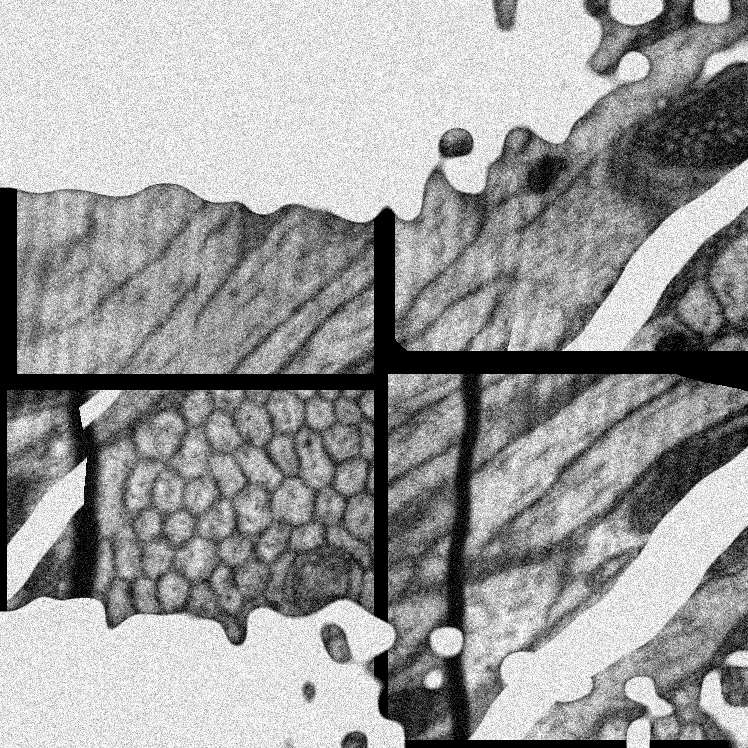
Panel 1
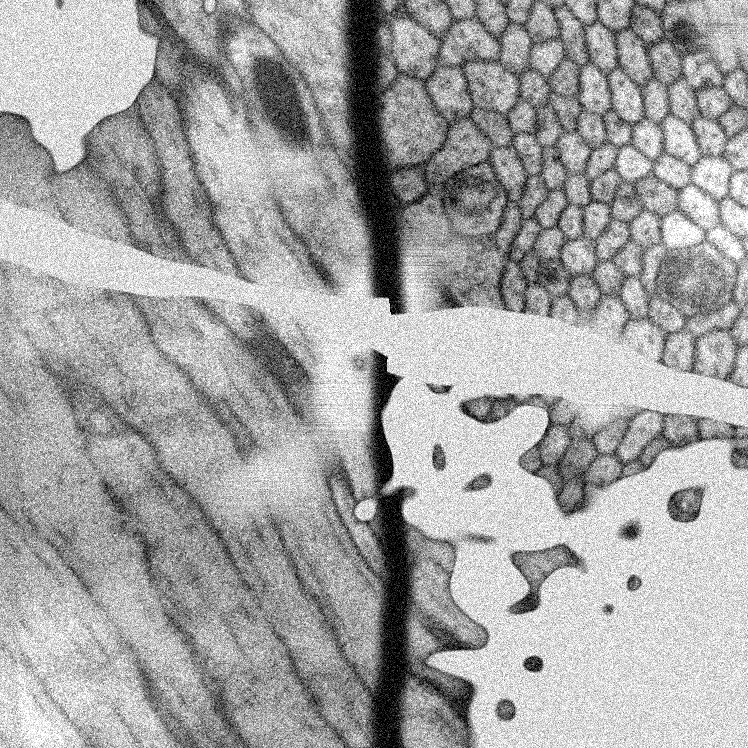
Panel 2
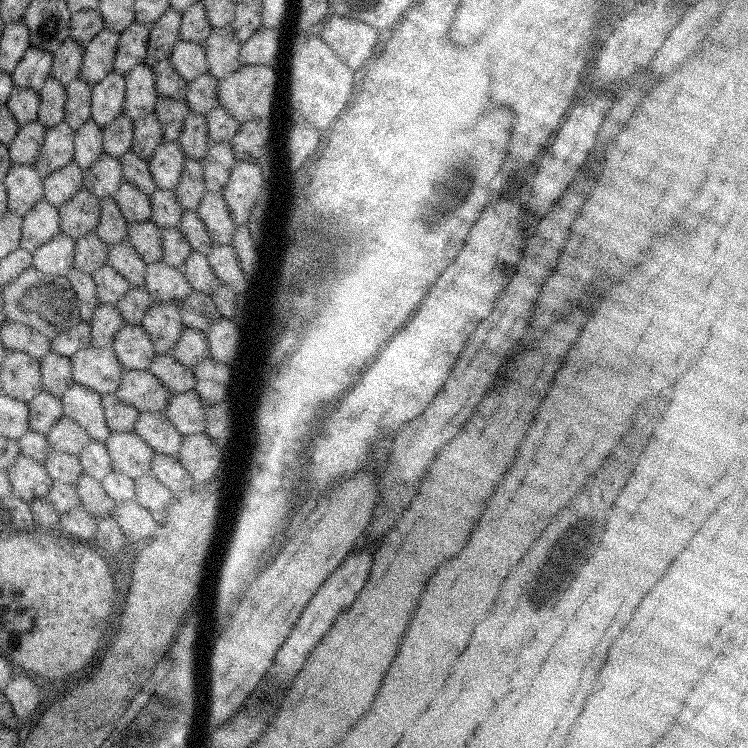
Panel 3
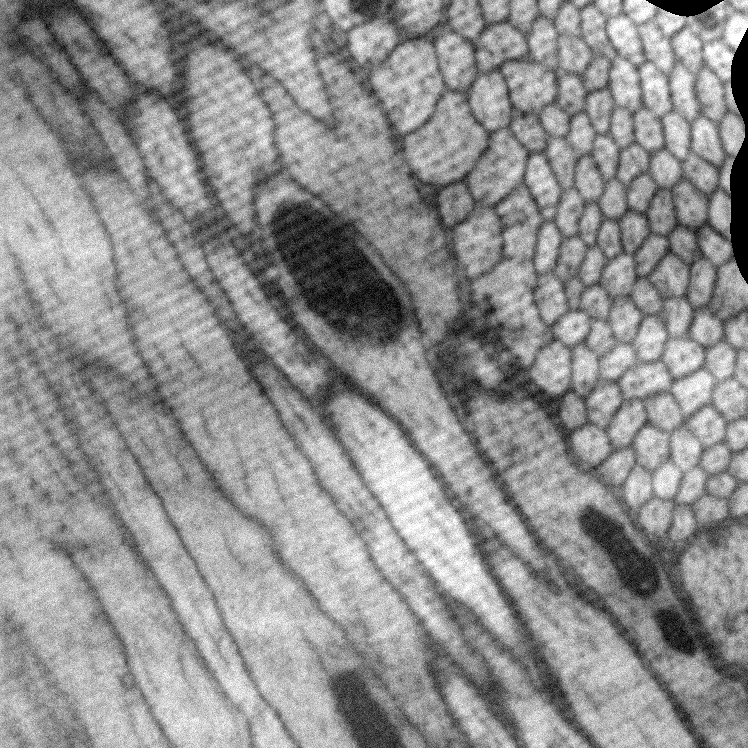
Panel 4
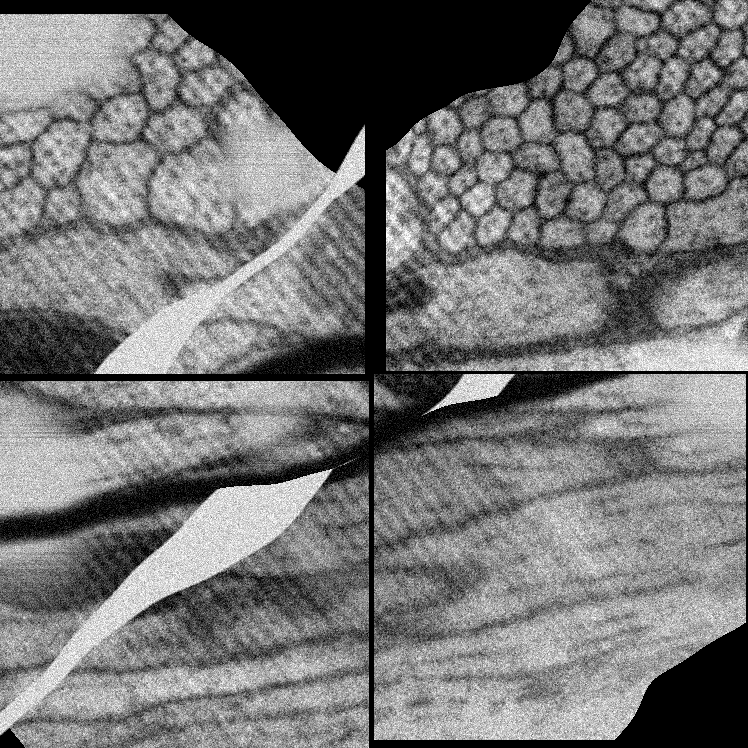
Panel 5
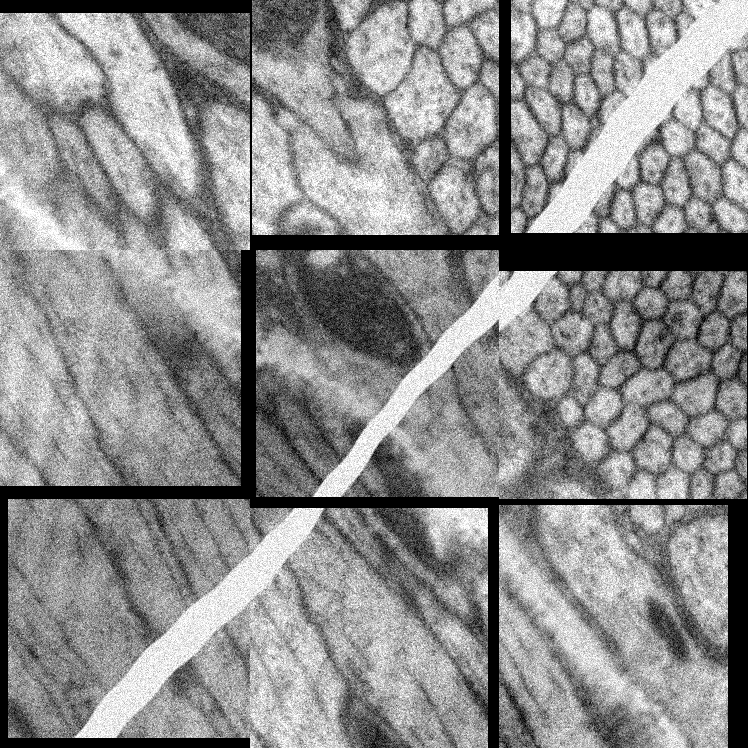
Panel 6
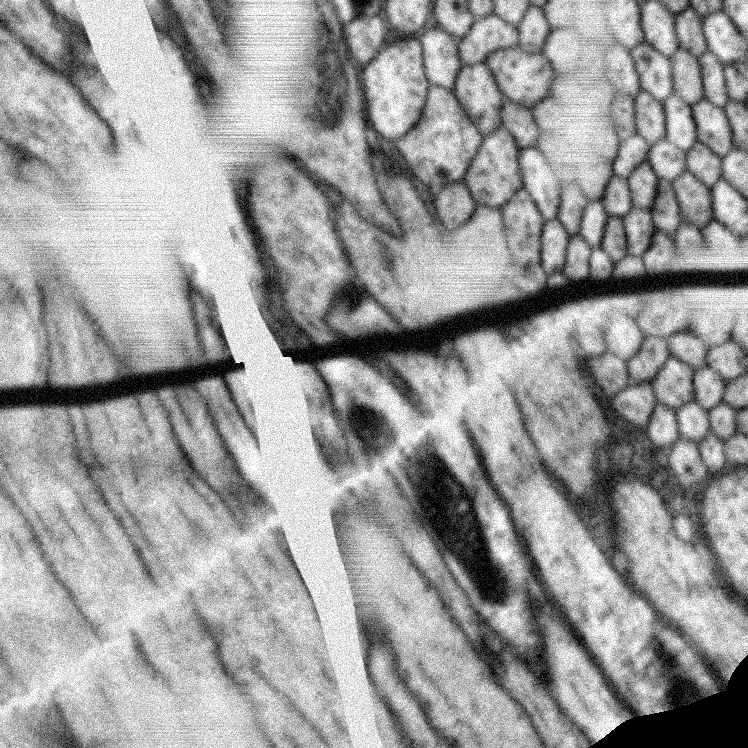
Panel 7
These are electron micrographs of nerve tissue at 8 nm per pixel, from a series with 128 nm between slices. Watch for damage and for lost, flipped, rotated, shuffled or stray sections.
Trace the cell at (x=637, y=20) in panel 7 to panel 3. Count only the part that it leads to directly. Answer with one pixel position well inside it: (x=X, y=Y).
(x=128, y=53)

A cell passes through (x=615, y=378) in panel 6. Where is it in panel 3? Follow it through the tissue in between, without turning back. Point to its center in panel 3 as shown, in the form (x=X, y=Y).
(x=174, y=379)

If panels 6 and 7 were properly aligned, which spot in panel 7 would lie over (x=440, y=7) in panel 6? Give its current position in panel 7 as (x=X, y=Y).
(x=463, y=53)

